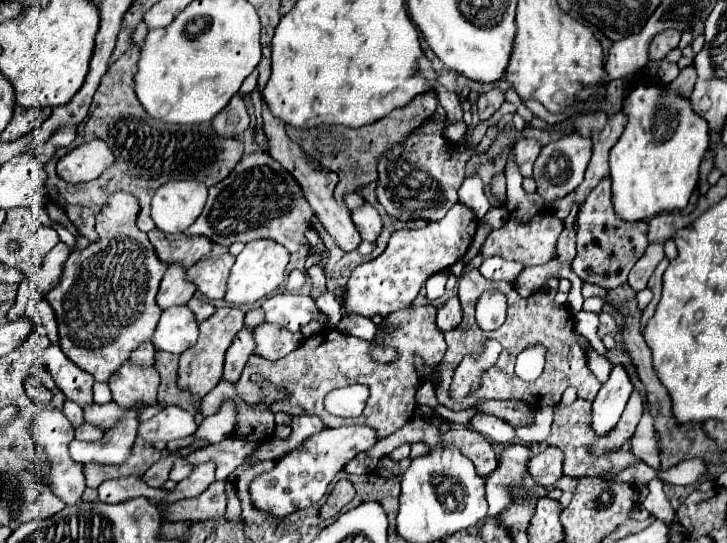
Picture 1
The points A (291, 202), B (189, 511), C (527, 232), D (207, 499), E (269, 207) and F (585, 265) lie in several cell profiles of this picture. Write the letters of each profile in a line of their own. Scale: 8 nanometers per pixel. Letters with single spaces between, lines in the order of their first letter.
A E
B D
C
F

